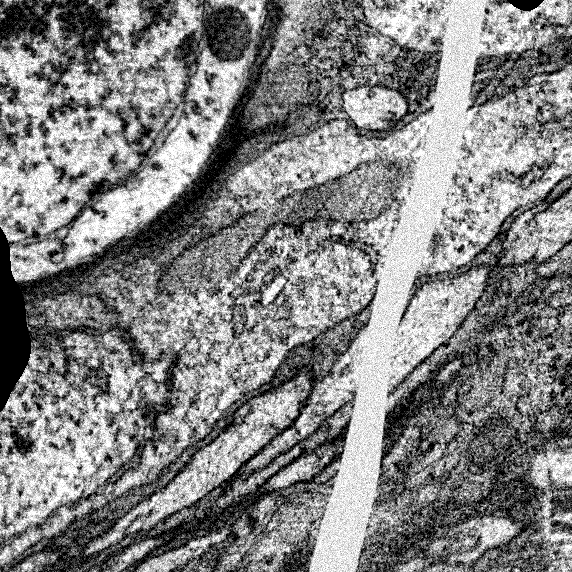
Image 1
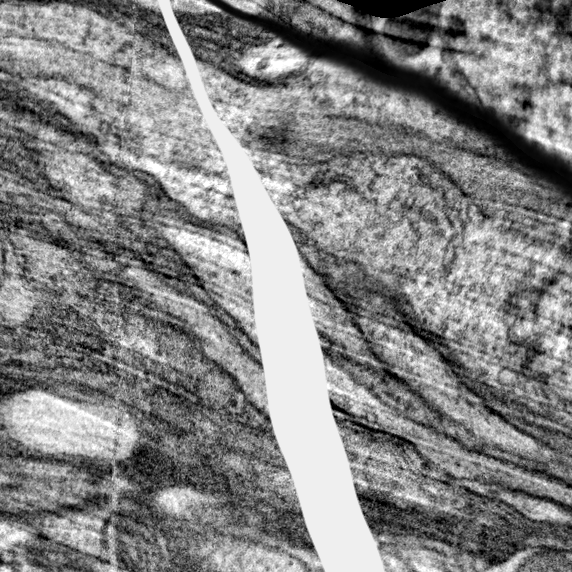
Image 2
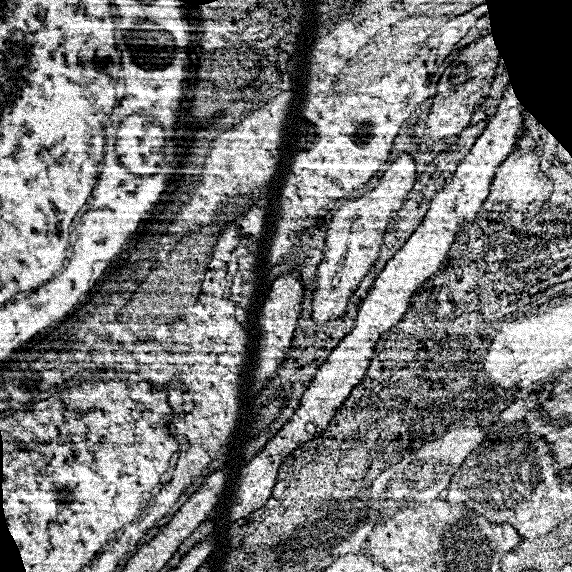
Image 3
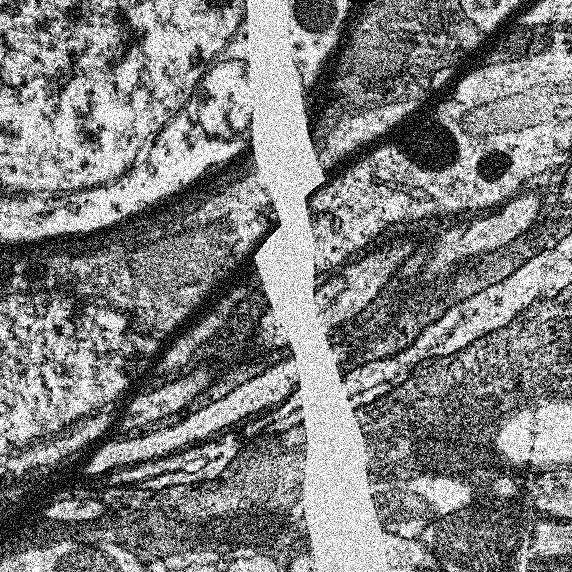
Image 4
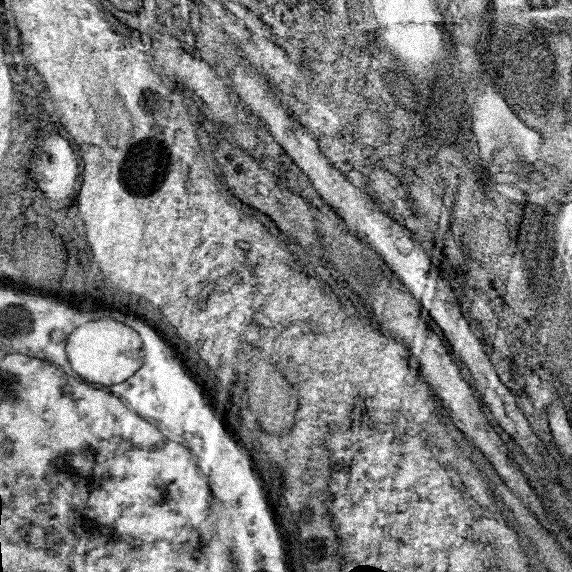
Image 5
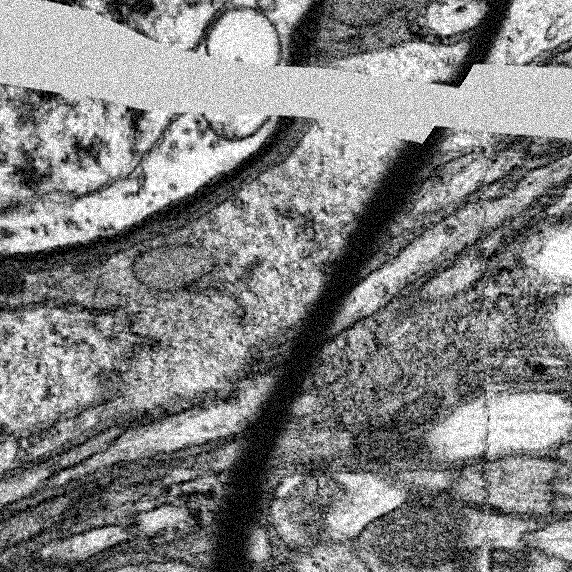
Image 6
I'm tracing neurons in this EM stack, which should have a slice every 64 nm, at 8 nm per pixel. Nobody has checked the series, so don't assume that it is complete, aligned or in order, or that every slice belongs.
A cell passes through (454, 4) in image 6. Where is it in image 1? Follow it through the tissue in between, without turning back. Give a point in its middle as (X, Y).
(372, 108)

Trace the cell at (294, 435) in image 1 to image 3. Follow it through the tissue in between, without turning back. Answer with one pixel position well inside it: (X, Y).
(352, 249)

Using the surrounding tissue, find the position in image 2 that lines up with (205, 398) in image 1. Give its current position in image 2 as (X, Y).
(472, 340)

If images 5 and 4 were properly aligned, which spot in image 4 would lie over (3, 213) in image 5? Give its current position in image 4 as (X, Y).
(431, 24)

